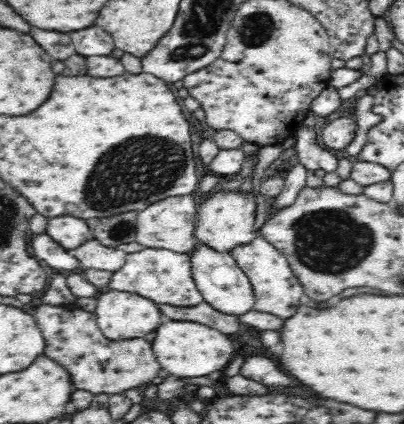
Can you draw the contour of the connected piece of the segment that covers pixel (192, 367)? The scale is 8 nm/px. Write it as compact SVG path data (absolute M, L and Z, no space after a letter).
M163 320L156 329L156 337L152 341L152 350L161 363L161 367L171 376L203 377L213 371L219 371L233 359L233 343L230 336L216 329L195 323L194 321Z

